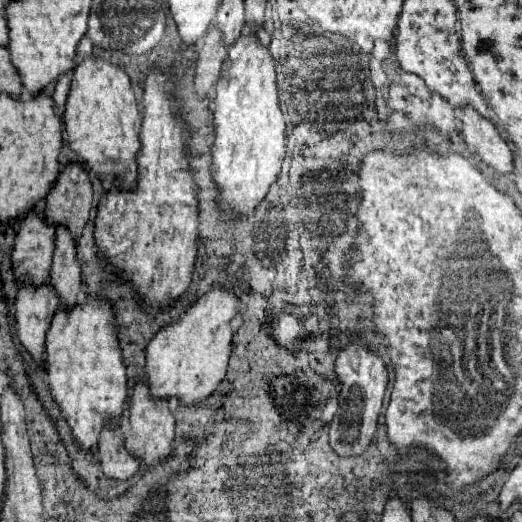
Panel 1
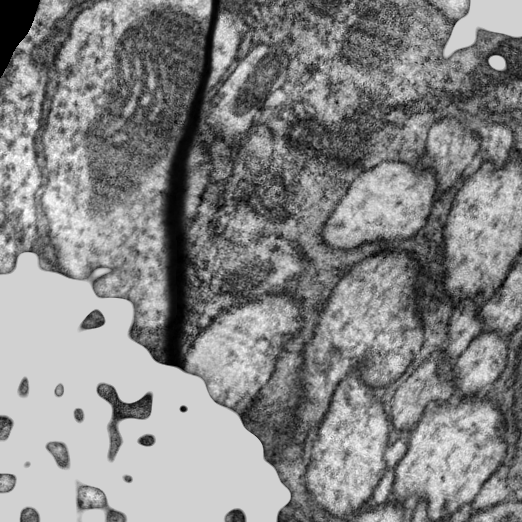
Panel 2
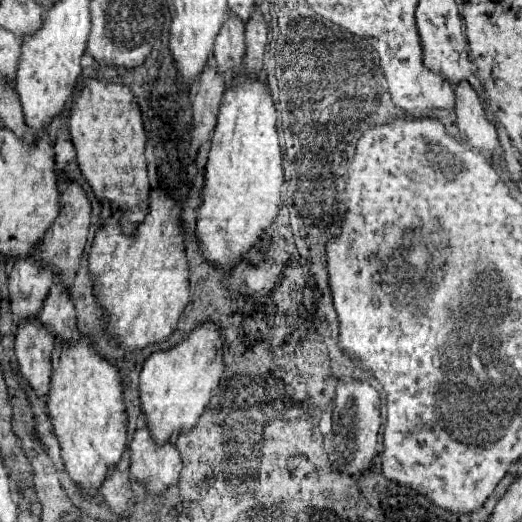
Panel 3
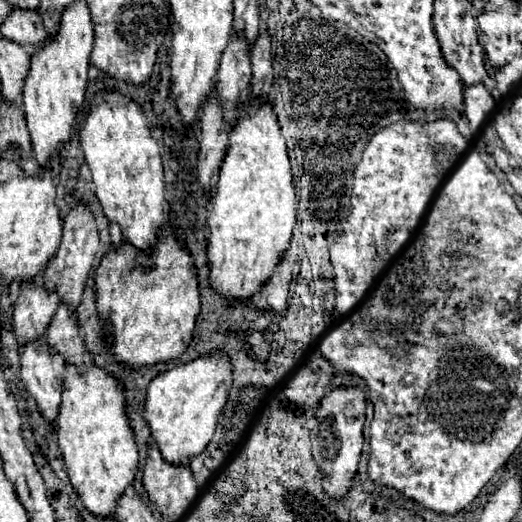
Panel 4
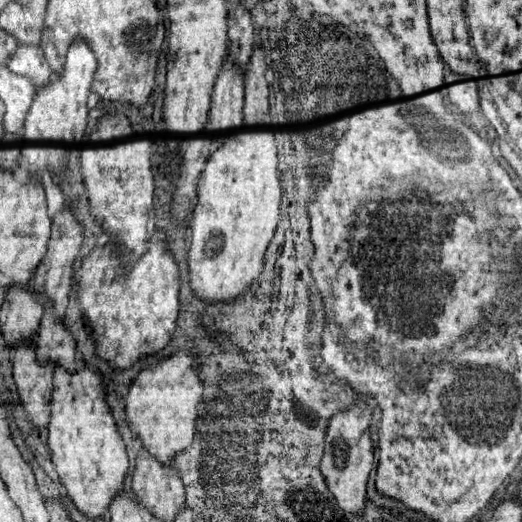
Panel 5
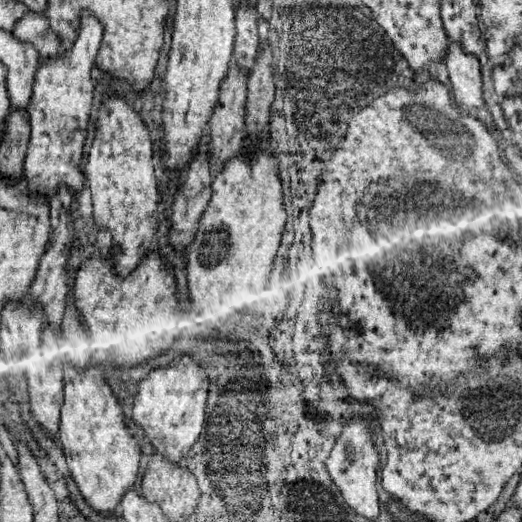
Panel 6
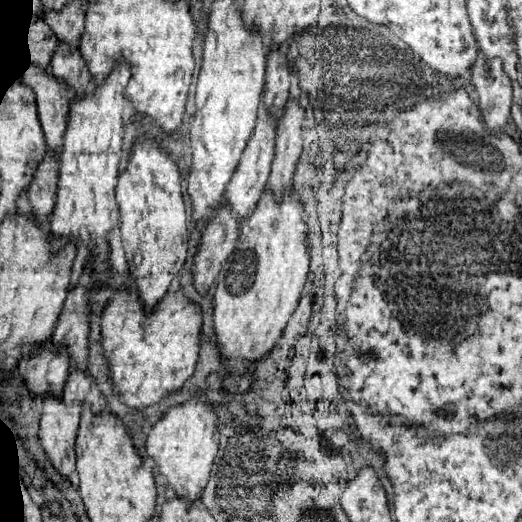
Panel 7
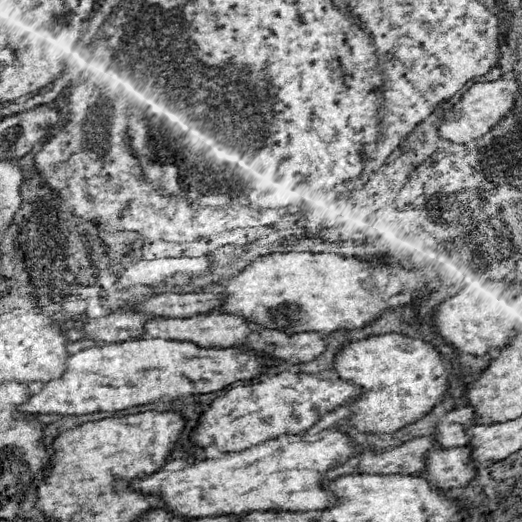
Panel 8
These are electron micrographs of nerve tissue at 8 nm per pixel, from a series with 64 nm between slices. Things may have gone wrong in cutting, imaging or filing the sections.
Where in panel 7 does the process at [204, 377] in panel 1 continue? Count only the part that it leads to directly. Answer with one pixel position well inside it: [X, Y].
[183, 442]

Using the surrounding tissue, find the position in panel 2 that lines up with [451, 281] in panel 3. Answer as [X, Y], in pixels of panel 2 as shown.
[145, 167]

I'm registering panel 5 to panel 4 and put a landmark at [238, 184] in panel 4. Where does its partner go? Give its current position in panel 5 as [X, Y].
[223, 159]

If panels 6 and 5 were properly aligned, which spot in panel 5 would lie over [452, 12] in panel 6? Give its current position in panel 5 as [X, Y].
[445, 24]

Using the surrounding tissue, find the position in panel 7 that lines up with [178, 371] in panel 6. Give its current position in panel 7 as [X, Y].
[193, 398]

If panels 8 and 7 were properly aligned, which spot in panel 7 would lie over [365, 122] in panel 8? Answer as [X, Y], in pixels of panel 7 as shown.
[390, 416]

